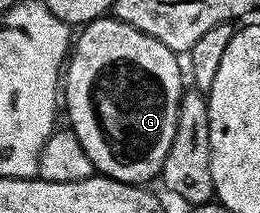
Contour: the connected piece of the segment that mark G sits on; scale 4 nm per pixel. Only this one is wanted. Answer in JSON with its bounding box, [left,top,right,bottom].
[63,16,183,184]

